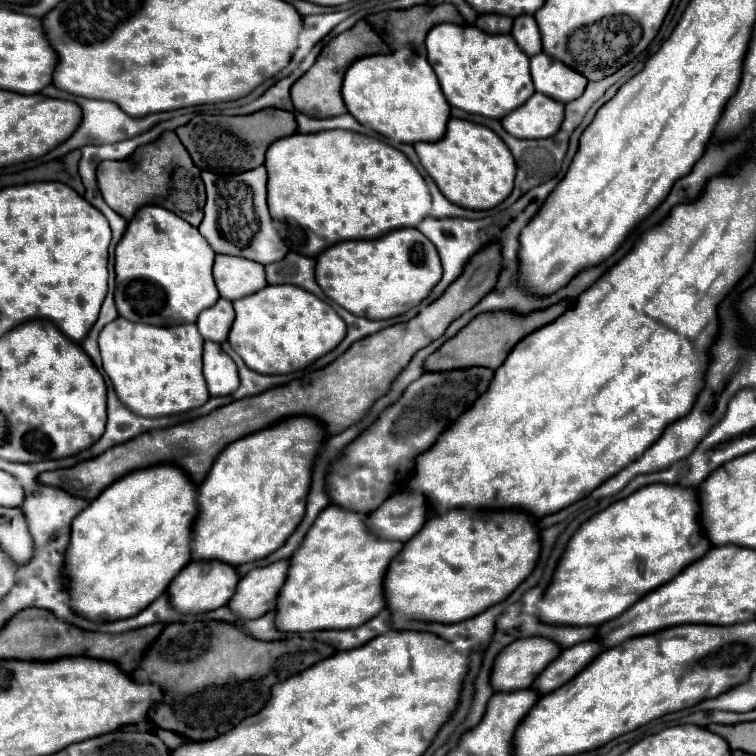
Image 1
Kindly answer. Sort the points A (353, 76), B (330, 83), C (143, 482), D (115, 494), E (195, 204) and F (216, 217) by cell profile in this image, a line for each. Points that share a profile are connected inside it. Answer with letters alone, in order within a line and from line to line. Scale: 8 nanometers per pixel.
A
B
C D
E
F

